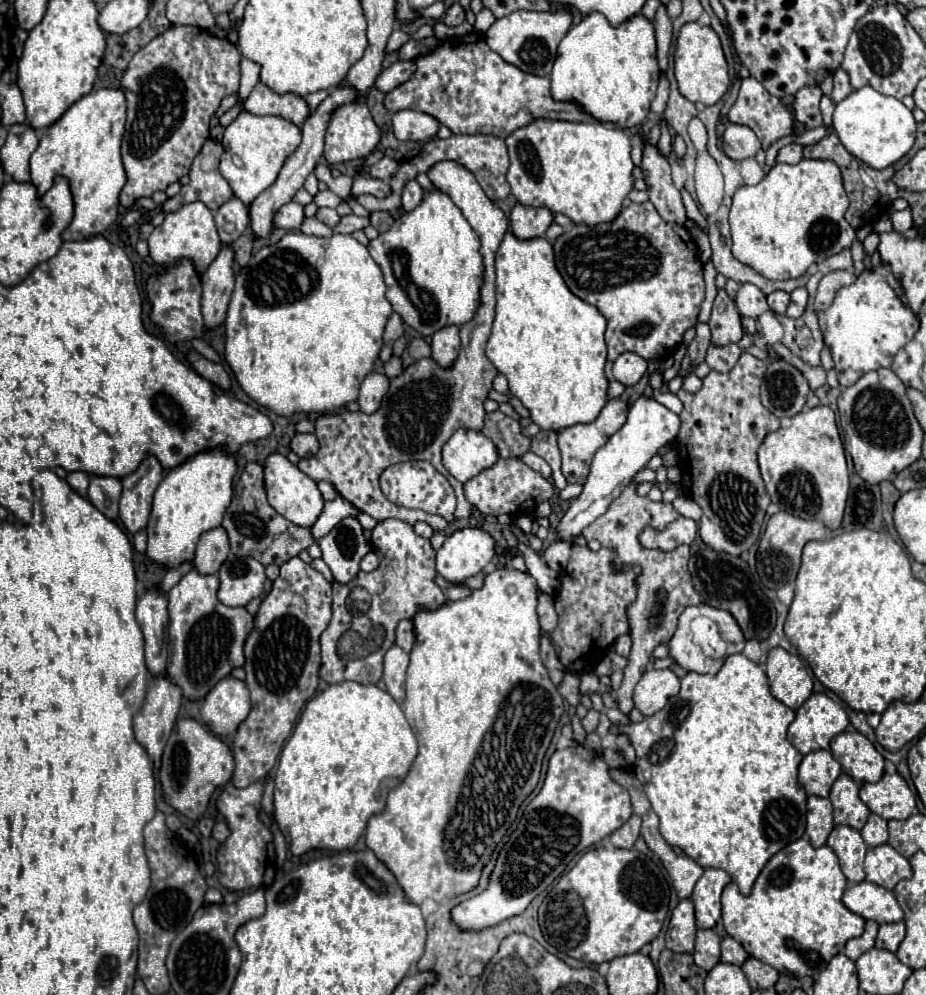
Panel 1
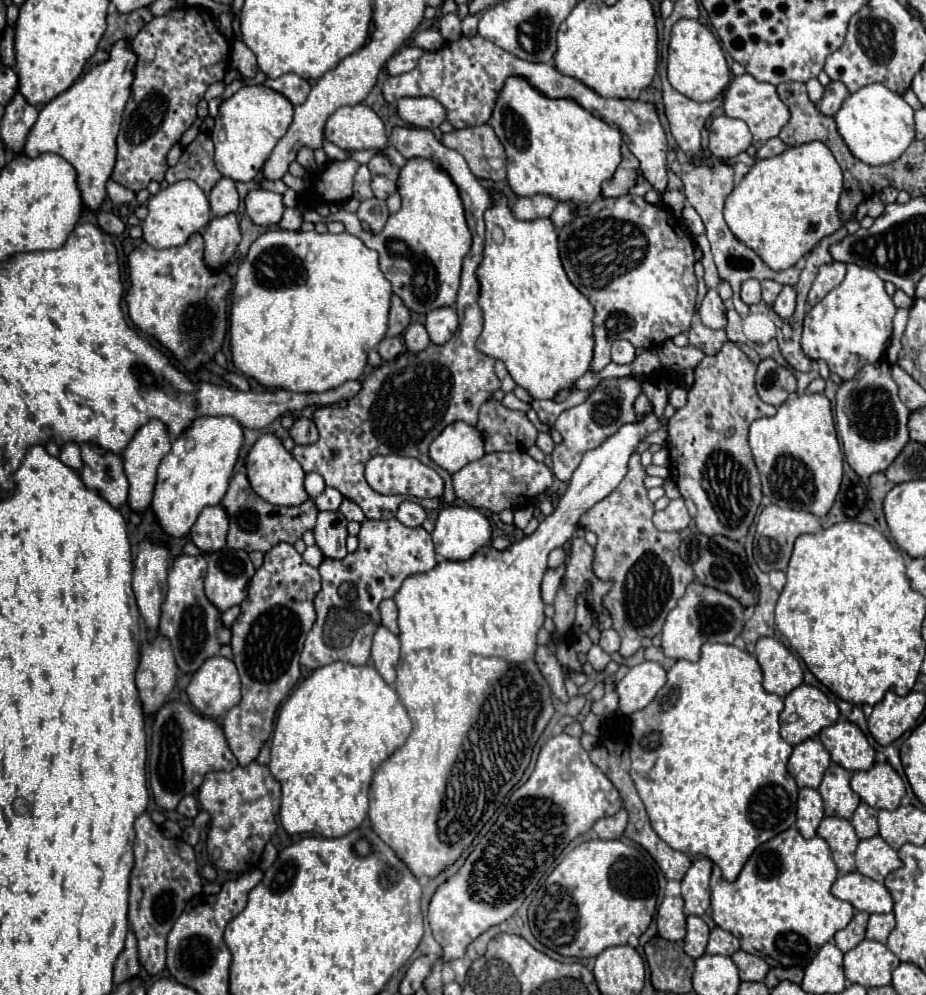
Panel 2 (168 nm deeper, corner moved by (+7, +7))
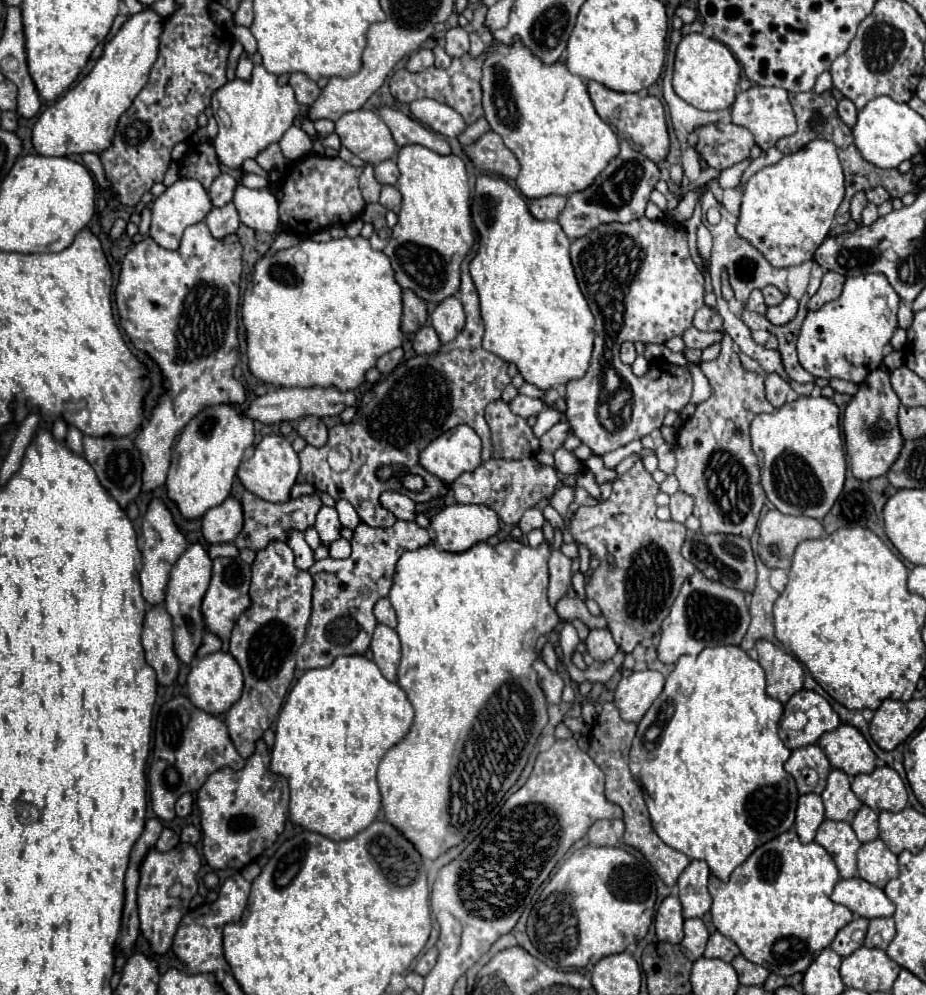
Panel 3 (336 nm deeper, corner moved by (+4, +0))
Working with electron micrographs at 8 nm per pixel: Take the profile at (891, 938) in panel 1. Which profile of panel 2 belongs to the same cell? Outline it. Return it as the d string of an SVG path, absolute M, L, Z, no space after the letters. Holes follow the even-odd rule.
M888 913L888 915L870 915L870 921L868 921L868 927L866 927L866 937L872 939L872 941L880 941L880 943L886 943L890 931L894 929L896 921L894 921L894 915Z

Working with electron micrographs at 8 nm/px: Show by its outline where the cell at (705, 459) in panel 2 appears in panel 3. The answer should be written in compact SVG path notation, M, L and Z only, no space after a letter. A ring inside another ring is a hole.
M723 332L721 354L713 362L701 362L701 370L707 376L707 380L713 388L713 394L709 400L697 404L695 414L679 430L677 444L675 444L675 454L677 454L675 476L679 480L679 490L683 490L685 494L691 494L695 498L693 514L699 518L703 534L721 532L721 534L737 534L743 538L751 538L751 534L755 532L757 520L759 520L761 506L767 496L759 482L759 462L757 462L755 452L751 450L749 424L757 414L773 412L775 408L769 404L769 400L763 394L765 378L761 374L749 372L741 366L739 356L733 352L733 340L731 340L731 336L727 336L727 332Z

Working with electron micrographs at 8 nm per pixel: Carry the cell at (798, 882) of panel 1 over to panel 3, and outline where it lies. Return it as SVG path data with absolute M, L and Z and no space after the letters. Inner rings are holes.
M789 828L775 836L775 840L755 848L755 852L735 868L729 882L721 882L713 874L709 876L713 924L739 946L747 960L755 964L767 962L771 966L769 970L781 976L805 972L811 960L815 960L853 918L849 908L829 898L837 880L837 866L827 850L817 842L801 844L797 832ZM741 876L747 876L749 882L739 884ZM771 908L775 908L775 912L759 912Z

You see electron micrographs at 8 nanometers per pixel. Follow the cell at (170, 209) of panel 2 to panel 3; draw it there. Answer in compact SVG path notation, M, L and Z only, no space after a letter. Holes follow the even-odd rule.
M181 178L175 184L171 184L161 196L157 196L151 204L151 212L153 212L153 222L151 222L151 232L149 236L163 248L167 250L175 250L179 248L179 240L183 236L183 230L191 224L201 222L207 212L213 208L207 190L197 182L197 180L189 180L189 178Z

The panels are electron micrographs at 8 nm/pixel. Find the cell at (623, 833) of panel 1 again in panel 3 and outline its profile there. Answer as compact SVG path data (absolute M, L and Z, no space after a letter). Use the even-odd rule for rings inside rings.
M597 820L589 828L587 836L589 842L595 846L619 846L623 832L625 832L623 820Z

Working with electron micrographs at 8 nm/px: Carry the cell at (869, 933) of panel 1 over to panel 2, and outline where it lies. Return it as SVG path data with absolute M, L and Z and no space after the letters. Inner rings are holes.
M858 911L858 913L854 915L854 919L850 921L850 925L844 927L842 931L838 931L838 933L834 935L834 945L836 945L842 953L854 949L854 947L864 939L866 925L868 925L868 913Z

